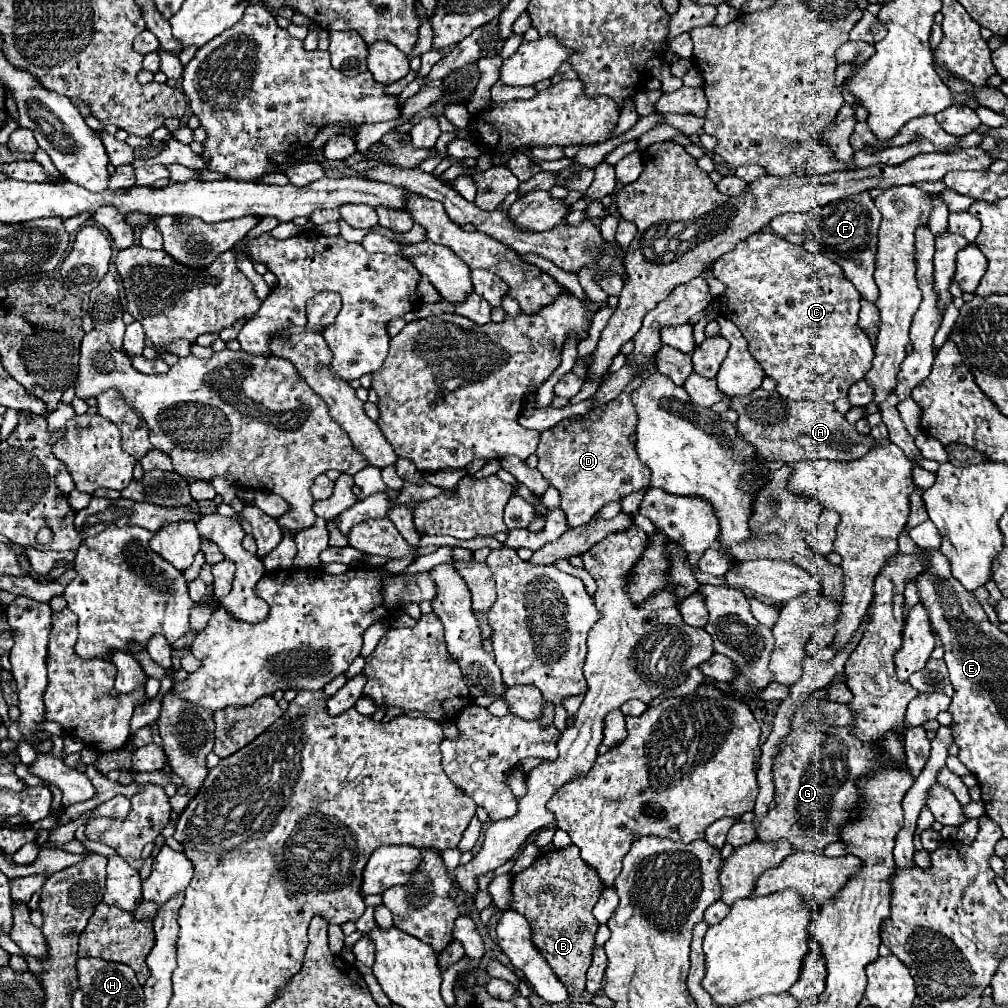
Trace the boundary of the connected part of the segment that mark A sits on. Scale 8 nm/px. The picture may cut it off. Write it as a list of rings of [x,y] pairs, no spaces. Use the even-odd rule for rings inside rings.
[[[764,389],[752,391],[748,397],[732,397],[732,409],[738,411],[740,419],[736,423],[738,433],[750,441],[758,453],[766,461],[780,461],[780,463],[798,463],[798,461],[816,461],[816,459],[830,459],[830,461],[854,461],[864,457],[868,451],[876,447],[876,439],[870,435],[860,435],[854,425],[848,425],[846,417],[836,411],[830,403],[816,403],[816,401],[790,401],[780,397],[776,391],[768,393]]]

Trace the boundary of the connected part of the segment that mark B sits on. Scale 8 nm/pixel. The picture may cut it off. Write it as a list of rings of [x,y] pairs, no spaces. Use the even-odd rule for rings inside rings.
[[[576,845],[542,853],[528,869],[512,877],[512,909],[528,919],[534,945],[574,999],[586,989],[586,971],[592,963],[594,935],[598,929],[592,907],[602,891],[604,885],[598,873],[582,861]]]

